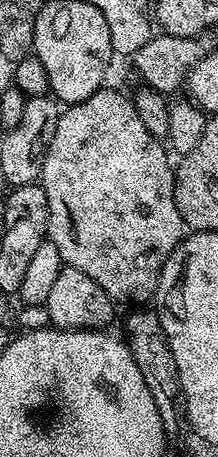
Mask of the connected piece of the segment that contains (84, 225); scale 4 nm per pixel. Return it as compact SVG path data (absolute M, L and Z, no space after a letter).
M101 87L97 93L90 95L90 99L82 99L82 103L67 106L60 114L58 127L54 127L54 139L50 139L50 147L46 151L46 159L42 163L39 179L39 184L43 185L46 191L48 204L47 240L52 241L54 247L58 247L58 255L62 255L67 268L82 271L82 275L90 275L90 279L94 279L94 283L98 283L98 287L102 287L102 291L106 291L106 295L112 298L113 302L125 301L128 307L140 307L155 298L162 267L169 255L184 240L186 226L182 215L176 209L174 199L176 175L173 162L168 162L169 150L162 144L161 138L150 135L150 131L146 131L142 119L138 119L135 100L131 96L123 97L116 89L108 88Z

